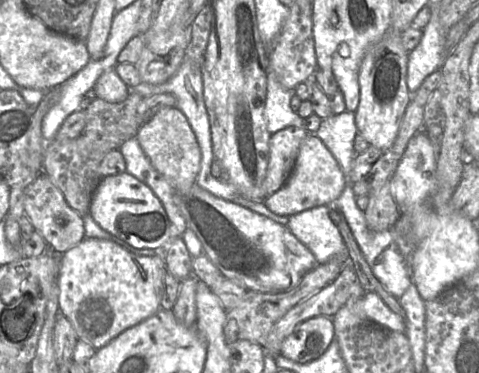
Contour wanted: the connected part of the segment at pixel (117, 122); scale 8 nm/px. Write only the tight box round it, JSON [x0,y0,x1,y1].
[43,91,176,216]

